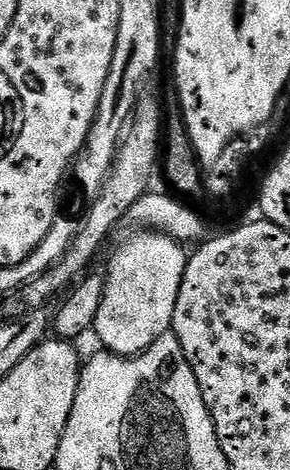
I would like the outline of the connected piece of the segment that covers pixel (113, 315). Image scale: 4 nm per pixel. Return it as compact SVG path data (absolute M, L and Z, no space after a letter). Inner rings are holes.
M142 229L128 236L130 239L109 259L109 271L104 272L105 296L103 305L93 322L93 331L102 348L112 355L141 355L159 337L163 337L173 326L175 301L179 301L179 285L183 281L187 251L170 235L159 231Z

